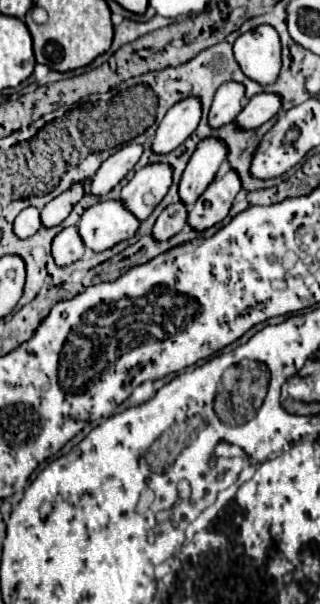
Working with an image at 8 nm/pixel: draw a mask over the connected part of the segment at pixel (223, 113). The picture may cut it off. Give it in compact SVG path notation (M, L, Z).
M226 82L218 88L214 102L208 112L208 126L212 130L218 130L220 126L232 122L240 110L242 110L242 98L244 98L244 86L238 82Z

